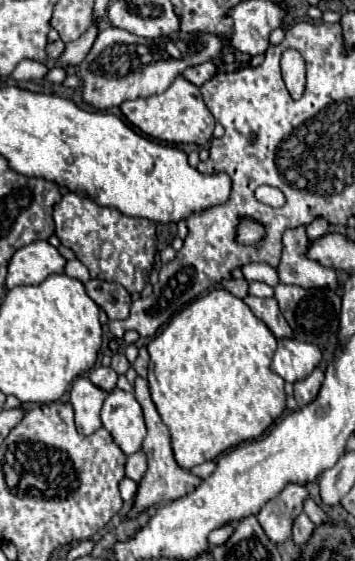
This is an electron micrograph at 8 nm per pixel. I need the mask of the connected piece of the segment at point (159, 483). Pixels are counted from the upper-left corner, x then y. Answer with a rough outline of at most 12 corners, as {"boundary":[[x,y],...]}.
{"boundary":[[137,377],[135,397],[143,407],[149,469],[139,481],[127,519],[173,501],[201,479],[175,461],[169,429],[147,387]]}

